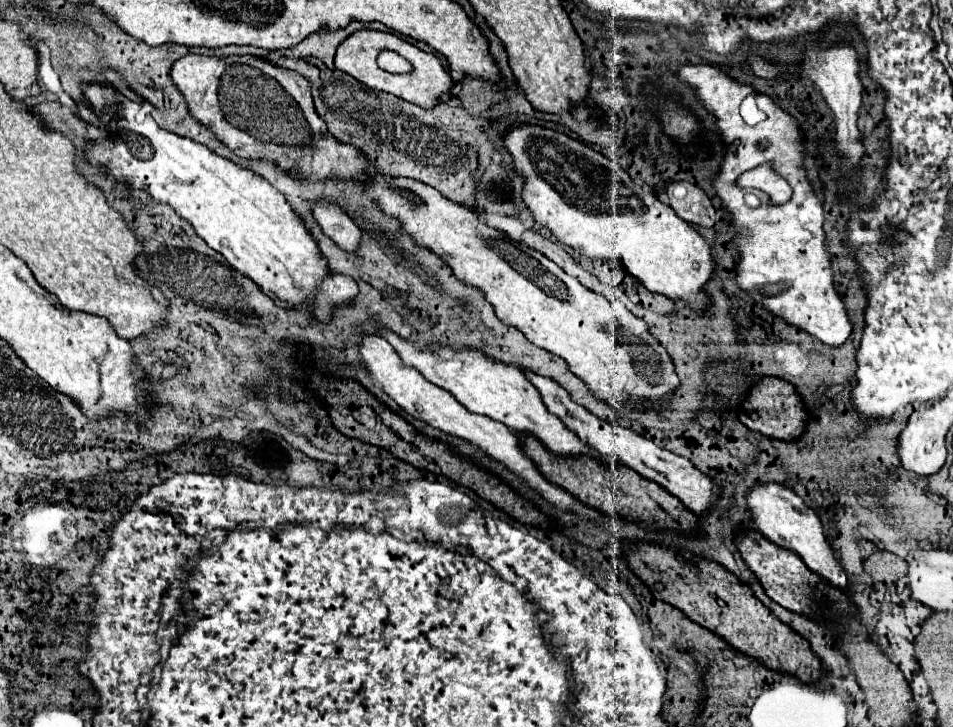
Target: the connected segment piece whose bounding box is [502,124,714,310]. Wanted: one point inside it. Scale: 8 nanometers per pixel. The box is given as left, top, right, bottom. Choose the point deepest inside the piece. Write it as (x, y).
(588, 202)

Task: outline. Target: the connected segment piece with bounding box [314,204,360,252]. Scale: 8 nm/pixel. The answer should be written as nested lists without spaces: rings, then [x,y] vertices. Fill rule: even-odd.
[[[318,204],[314,206],[314,218],[322,226],[322,232],[330,236],[338,246],[342,246],[348,252],[356,250],[360,242],[358,226],[350,218],[346,218],[346,214],[342,214],[338,206]]]

